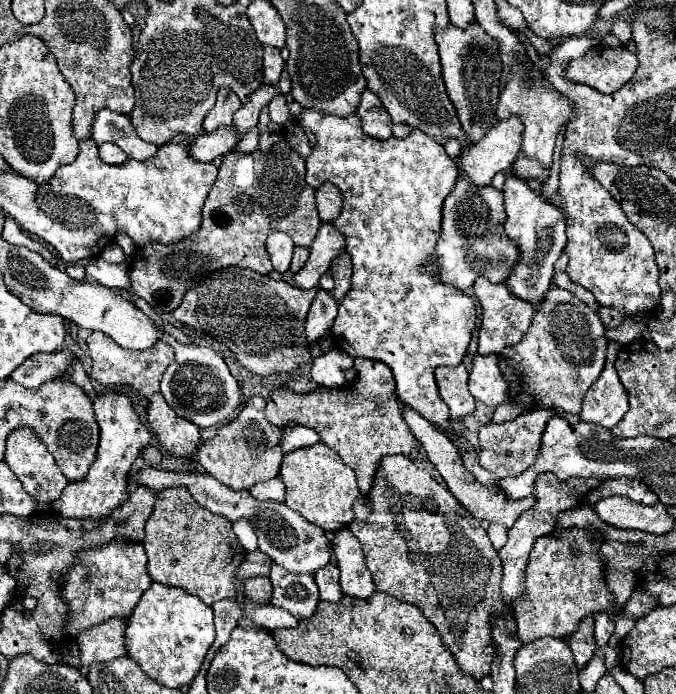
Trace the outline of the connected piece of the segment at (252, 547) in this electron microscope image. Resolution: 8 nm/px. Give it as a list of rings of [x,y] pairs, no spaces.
[[[236,521],[232,525],[233,532],[236,533],[240,545],[250,553],[250,551],[256,551],[258,545],[256,545],[256,535],[254,535],[254,529],[248,525],[248,521]]]

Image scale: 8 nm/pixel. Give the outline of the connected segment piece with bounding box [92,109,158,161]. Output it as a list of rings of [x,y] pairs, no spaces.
[[[100,109],[94,115],[94,121],[92,121],[92,139],[98,145],[100,143],[114,143],[130,159],[136,159],[136,161],[150,159],[158,151],[156,145],[146,143],[146,141],[142,141],[136,135],[136,131],[134,131],[128,115],[120,115],[120,113],[108,111],[108,109]]]

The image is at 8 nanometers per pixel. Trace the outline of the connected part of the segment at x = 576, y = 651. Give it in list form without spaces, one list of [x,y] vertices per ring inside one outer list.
[[[588,615],[580,621],[578,629],[570,637],[566,637],[566,643],[574,655],[578,669],[582,669],[596,651],[596,645],[592,641],[592,625],[594,625],[594,615]]]

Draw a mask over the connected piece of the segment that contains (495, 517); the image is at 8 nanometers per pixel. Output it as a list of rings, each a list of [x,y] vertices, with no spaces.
[[[398,399],[398,405],[400,405],[402,413],[404,413],[406,425],[410,427],[410,431],[414,433],[414,437],[422,443],[428,461],[436,467],[436,471],[442,475],[442,479],[444,479],[446,487],[450,489],[450,493],[464,505],[464,509],[466,509],[472,517],[476,517],[478,521],[502,523],[502,525],[506,525],[506,527],[512,527],[512,525],[516,523],[516,519],[534,505],[534,497],[532,497],[532,495],[526,497],[526,499],[514,501],[514,499],[506,497],[500,487],[484,487],[484,485],[480,485],[480,483],[474,479],[474,475],[472,475],[470,471],[466,471],[466,467],[464,467],[464,463],[462,463],[462,459],[460,459],[458,449],[454,447],[454,443],[452,443],[444,433],[440,433],[430,421],[426,421],[418,411],[414,411],[414,409],[412,409],[410,405],[406,405],[402,399]]]

